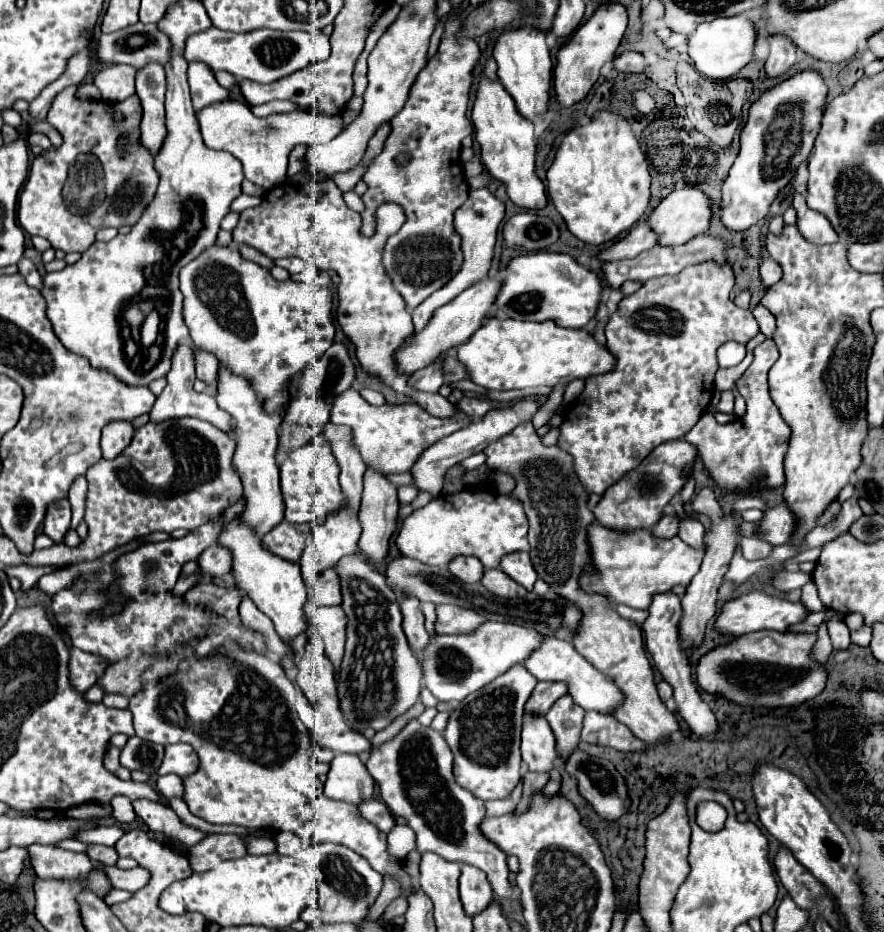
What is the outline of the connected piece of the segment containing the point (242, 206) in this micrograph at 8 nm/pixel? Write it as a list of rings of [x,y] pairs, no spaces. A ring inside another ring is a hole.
[[[241,194],[239,198],[233,200],[231,210],[235,210],[235,212],[243,212],[243,210],[247,210],[247,208],[255,208],[255,206],[259,206],[259,202],[261,202],[259,196],[247,196],[247,194]]]

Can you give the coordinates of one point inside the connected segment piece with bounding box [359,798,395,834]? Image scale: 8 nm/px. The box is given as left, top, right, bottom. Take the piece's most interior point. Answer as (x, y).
(376, 812)

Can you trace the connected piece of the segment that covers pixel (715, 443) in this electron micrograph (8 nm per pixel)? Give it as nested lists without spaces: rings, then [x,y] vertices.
[[[765,340],[753,350],[753,362],[739,378],[737,390],[747,402],[747,414],[729,424],[717,424],[712,413],[705,413],[699,422],[685,434],[689,444],[697,446],[715,484],[727,490],[765,490],[781,488],[785,482],[783,460],[789,448],[789,426],[781,418],[767,388],[767,372],[779,358],[773,340]]]

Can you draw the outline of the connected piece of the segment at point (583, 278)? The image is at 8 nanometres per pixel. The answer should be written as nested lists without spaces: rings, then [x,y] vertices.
[[[533,252],[507,264],[507,278],[495,298],[495,306],[515,320],[553,320],[557,326],[583,328],[597,312],[601,290],[599,276],[579,266],[569,254]]]

